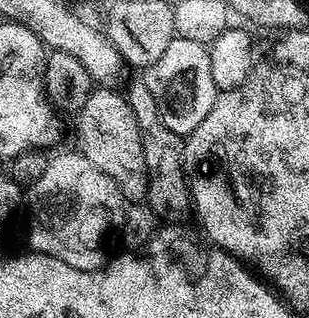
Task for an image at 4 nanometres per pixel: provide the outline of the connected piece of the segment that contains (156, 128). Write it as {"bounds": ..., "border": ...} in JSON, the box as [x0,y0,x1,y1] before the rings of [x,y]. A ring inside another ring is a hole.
{"bounds":[126,78,193,225],"border":[[[143,78],[136,80],[126,90],[126,98],[130,109],[134,109],[134,118],[138,121],[138,129],[142,133],[142,153],[146,157],[148,170],[148,198],[146,205],[156,214],[157,220],[168,225],[180,225],[187,215],[193,214],[192,194],[188,188],[188,174],[184,171],[184,140],[185,136],[174,133],[162,121],[158,113],[158,104]]]}

